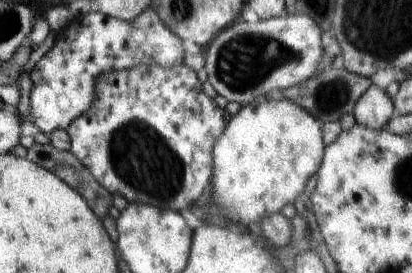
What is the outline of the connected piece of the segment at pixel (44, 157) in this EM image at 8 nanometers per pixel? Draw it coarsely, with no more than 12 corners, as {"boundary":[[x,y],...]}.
{"boundary":[[35,143],[25,157],[109,214],[112,193],[70,150]]}

